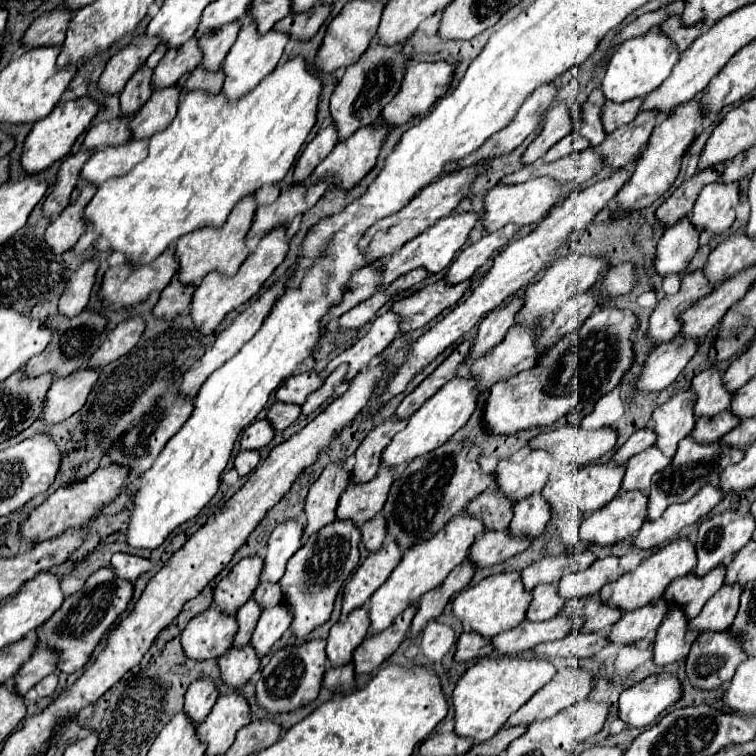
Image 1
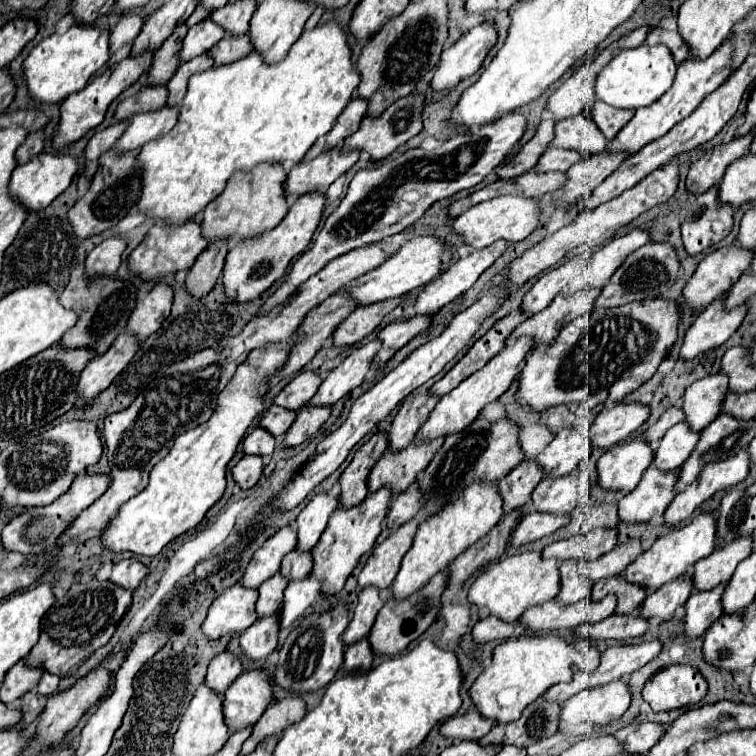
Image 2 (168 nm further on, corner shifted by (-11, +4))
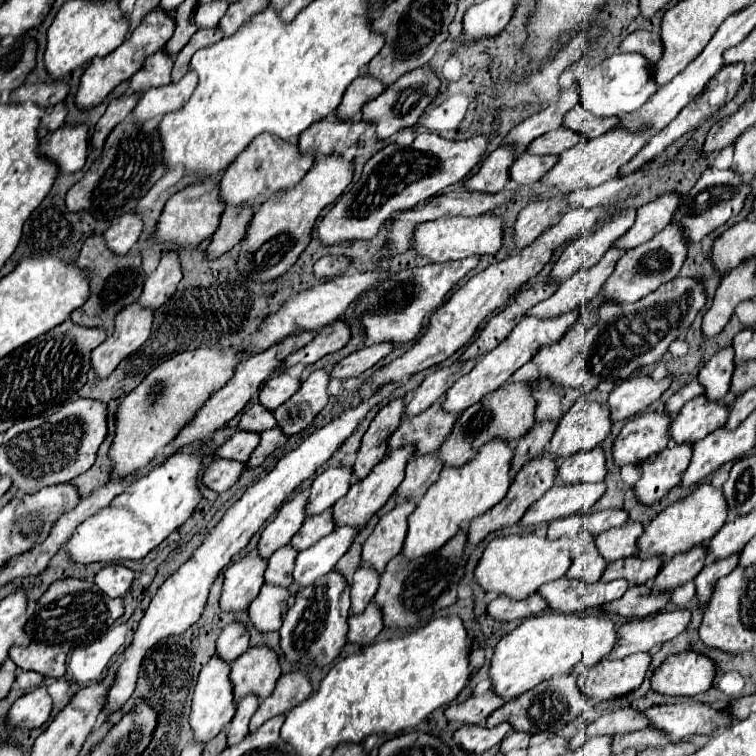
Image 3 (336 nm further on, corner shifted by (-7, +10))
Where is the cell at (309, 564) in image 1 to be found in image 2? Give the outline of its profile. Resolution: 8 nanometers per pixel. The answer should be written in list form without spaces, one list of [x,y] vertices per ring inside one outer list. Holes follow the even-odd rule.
[[[379,489],[375,493],[369,493],[367,499],[357,507],[351,507],[347,511],[335,509],[331,513],[327,529],[323,531],[319,543],[311,549],[311,555],[315,555],[315,567],[311,569],[309,575],[321,581],[323,595],[337,595],[339,591],[343,591],[343,585],[347,577],[353,573],[353,569],[359,565],[361,555],[373,549],[375,539],[381,533],[381,521],[385,519],[389,509],[389,499],[391,491]]]

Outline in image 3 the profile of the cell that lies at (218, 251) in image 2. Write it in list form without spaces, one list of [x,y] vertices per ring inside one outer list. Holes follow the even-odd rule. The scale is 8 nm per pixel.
[[[227,207],[221,215],[221,225],[213,233],[213,239],[209,243],[207,257],[219,257],[225,251],[229,251],[237,241],[245,237],[247,225],[251,223],[255,209],[253,207]]]

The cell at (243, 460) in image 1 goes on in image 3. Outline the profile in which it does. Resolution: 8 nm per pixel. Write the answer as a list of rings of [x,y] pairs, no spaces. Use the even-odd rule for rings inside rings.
[[[215,459],[205,471],[203,471],[203,479],[201,483],[205,487],[209,487],[215,493],[223,493],[227,491],[233,483],[237,483],[237,479],[241,477],[241,473],[245,471],[245,463],[239,461],[231,461],[231,459]]]

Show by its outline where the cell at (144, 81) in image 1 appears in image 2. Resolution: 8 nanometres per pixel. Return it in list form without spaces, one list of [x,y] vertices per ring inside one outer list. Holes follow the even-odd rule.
[[[185,25],[175,27],[173,35],[153,53],[153,61],[151,61],[151,67],[147,71],[147,83],[145,85],[159,85],[159,83],[167,83],[171,79],[173,71],[179,67],[177,51],[179,51],[185,35],[187,35]]]

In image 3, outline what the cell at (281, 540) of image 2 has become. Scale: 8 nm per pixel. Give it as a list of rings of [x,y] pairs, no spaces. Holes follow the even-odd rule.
[[[307,491],[297,493],[295,497],[287,499],[277,517],[273,519],[273,523],[269,523],[265,527],[265,531],[261,533],[259,539],[259,555],[269,559],[281,545],[287,545],[291,541],[291,537],[301,529],[303,521],[305,521],[305,505],[307,505]]]

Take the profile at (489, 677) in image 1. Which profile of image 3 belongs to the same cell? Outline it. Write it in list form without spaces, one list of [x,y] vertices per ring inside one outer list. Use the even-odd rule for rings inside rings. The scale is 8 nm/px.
[[[543,613],[527,617],[495,647],[489,671],[493,679],[493,689],[505,701],[519,697],[521,693],[533,689],[541,681],[569,673],[579,661],[585,661],[589,667],[593,667],[595,663],[609,655],[617,639],[619,633],[615,629],[615,623],[607,615]]]

